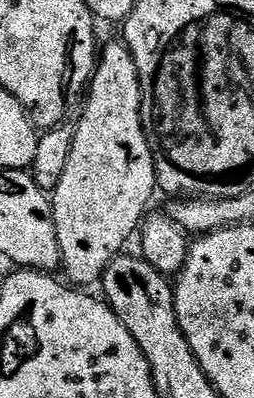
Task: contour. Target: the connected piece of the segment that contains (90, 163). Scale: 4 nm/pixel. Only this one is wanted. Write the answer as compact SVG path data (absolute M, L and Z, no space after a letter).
M122 42L116 44L102 45L101 51L97 56L94 73L89 81L89 87L85 92L85 101L87 105L83 108L79 120L75 124L75 137L73 138L73 150L69 150L69 162L65 165L65 174L61 174L61 182L57 182L57 186L53 189L53 207L55 210L55 229L57 230L57 242L59 249L63 255L62 271L67 271L66 279L75 286L91 286L87 284L98 285L103 279L103 270L107 264L115 256L120 255L124 251L123 248L127 244L127 239L131 235L140 231L141 225L148 215L147 203L151 200L151 195L156 195L157 185L155 182L155 159L151 153L151 147L147 141L147 135L143 129L143 119L141 118L141 86L139 85L139 75L137 74L137 66L133 62L130 50L127 45Z

